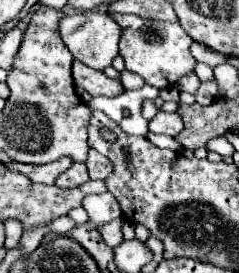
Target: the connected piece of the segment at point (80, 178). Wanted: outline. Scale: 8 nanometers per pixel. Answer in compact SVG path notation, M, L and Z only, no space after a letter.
M74 162L66 172L62 172L56 180L56 186L60 188L74 188L88 182L88 174L86 174L86 164L82 162Z

